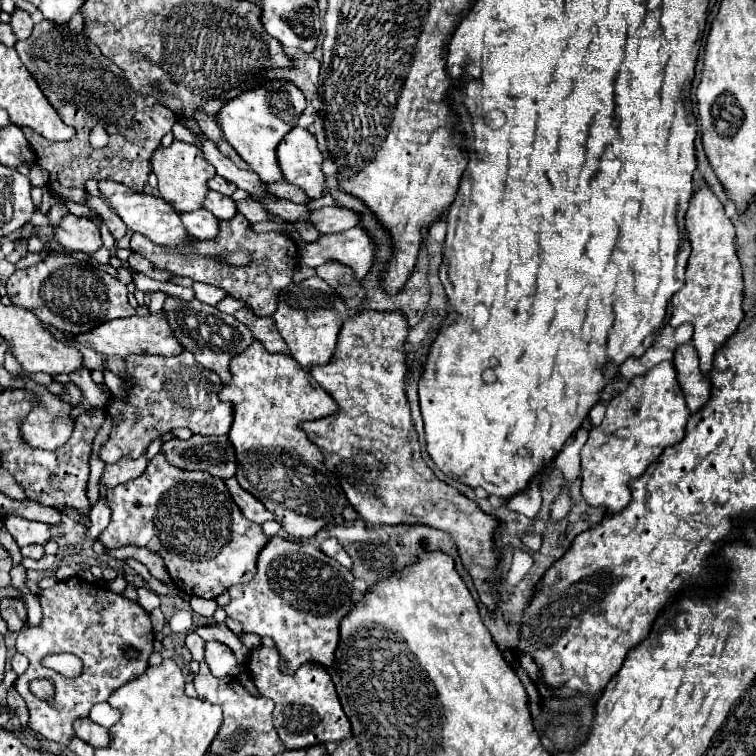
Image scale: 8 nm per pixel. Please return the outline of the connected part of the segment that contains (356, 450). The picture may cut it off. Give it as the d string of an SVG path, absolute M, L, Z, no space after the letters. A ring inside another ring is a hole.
M364 309L356 317L348 319L340 329L332 361L328 365L316 365L310 369L310 375L316 379L316 383L338 401L340 413L310 423L302 423L300 427L306 431L310 441L324 451L328 469L332 469L332 473L338 477L350 505L366 521L368 529L372 529L374 525L428 525L446 531L450 537L454 537L458 545L458 555L462 559L462 565L474 579L480 601L488 609L496 609L500 599L496 589L500 559L496 551L496 529L500 521L494 515L484 513L476 501L466 499L466 495L462 495L456 487L440 481L422 459L418 435L410 415L410 401L406 395L406 339L408 319L400 311L378 313Z

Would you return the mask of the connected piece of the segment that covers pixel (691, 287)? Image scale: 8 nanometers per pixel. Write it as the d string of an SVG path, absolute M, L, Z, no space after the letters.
M702 187L698 189L686 211L686 235L692 245L688 267L686 267L686 285L672 297L672 317L670 325L690 323L694 327L692 345L700 357L700 371L706 375L712 369L714 357L720 347L736 333L744 311L742 311L742 269L736 257L734 247L734 227L724 215L724 207L718 197Z

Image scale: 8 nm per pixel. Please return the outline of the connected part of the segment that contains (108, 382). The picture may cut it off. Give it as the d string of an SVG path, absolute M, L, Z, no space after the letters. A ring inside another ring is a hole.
M105 371L103 372L103 375L104 375L103 383L108 387L108 389L110 389L112 396L115 398L120 397L125 402L124 398L126 392L122 388L122 380L111 371Z

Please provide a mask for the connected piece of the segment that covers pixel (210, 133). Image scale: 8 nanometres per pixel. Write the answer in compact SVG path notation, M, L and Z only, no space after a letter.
M200 111L200 113L196 113L196 121L198 121L198 127L202 129L202 133L204 133L204 137L206 137L208 141L218 143L218 141L224 139L224 137L222 137L222 131L220 131L220 125L216 123L214 117L210 117L210 115L206 115L204 111Z

